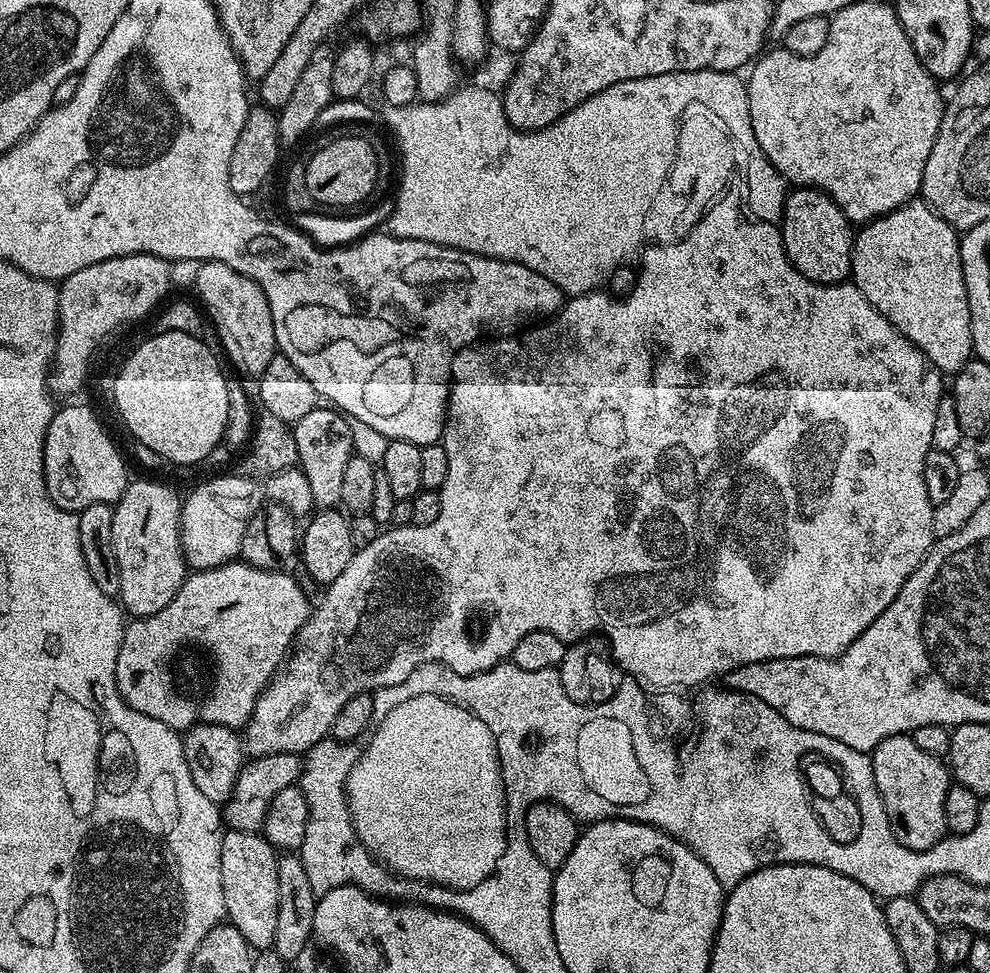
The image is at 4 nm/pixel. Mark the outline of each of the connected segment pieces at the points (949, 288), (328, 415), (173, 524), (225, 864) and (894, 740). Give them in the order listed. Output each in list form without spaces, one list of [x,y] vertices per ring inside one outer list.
[[[909,202],[863,225],[852,242],[850,280],[941,374],[960,372],[973,359],[960,236],[927,204]]]
[[[318,406],[306,414],[297,424],[291,425],[295,445],[297,446],[298,466],[306,474],[310,492],[314,497],[313,507],[318,510],[336,508],[341,503],[342,480],[349,460],[354,456],[352,442],[352,425],[344,414],[331,406]]]
[[[133,479],[125,488],[120,499],[116,501],[112,513],[114,514],[114,554],[118,558],[118,574],[120,575],[120,594],[119,603],[122,605],[123,611],[129,617],[139,618],[141,616],[153,616],[158,614],[158,610],[162,610],[162,606],[170,606],[170,602],[174,598],[174,594],[178,594],[178,590],[184,585],[185,580],[190,575],[188,561],[184,558],[184,547],[180,545],[180,510],[182,507],[181,493],[176,493],[168,484],[159,484],[156,480],[136,480]]]
[[[231,830],[224,832],[222,838],[222,898],[224,899],[224,914],[227,923],[236,927],[238,934],[242,934],[242,938],[248,943],[248,947],[253,950],[271,949],[274,942],[274,930],[278,927],[278,852],[260,832],[233,832]]]
[[[911,735],[891,736],[871,752],[874,791],[882,798],[894,834],[909,850],[926,850],[946,835],[946,794],[950,769],[941,757],[922,750]]]

